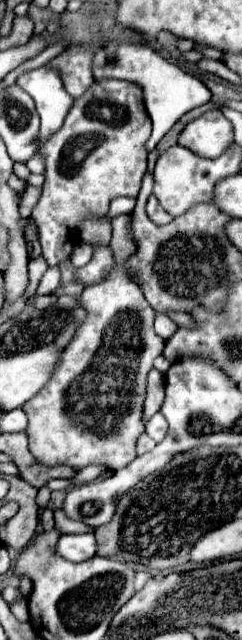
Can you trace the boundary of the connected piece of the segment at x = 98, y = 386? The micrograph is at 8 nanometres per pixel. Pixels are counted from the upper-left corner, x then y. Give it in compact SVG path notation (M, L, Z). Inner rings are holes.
M131 214L113 218L111 226L115 266L107 278L85 286L81 294L81 304L87 310L83 326L77 328L77 334L63 352L61 362L55 366L49 384L23 404L23 412L29 418L29 450L45 466L63 464L81 470L89 464L99 464L111 472L121 470L135 460L137 438L145 432L143 398L147 374L153 368L153 360L163 352L165 340L155 334L155 310L145 300L139 284L131 280L125 264L137 250L131 234ZM65 396L95 398L97 412L107 412L105 418L99 420L99 430L87 430L79 418L73 418L67 412Z

